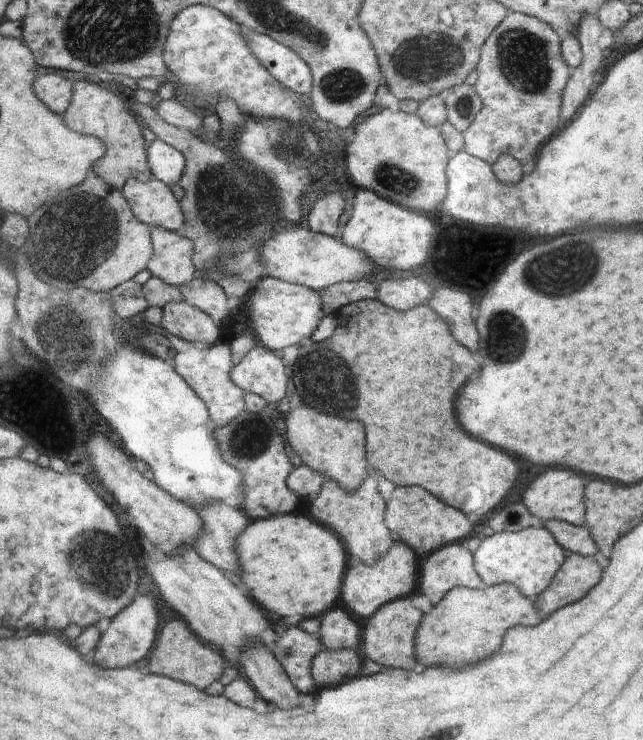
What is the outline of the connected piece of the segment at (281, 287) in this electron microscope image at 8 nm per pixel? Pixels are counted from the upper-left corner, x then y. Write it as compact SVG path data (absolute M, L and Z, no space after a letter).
M260 277L250 294L250 302L246 305L252 312L249 327L252 326L256 332L257 344L266 346L274 352L284 350L292 344L310 342L309 337L314 334L320 320L325 317L322 298L318 296L318 291L300 284L290 284L274 277Z

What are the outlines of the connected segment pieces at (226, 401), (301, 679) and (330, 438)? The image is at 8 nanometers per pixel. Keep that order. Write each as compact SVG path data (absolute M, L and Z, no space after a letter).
M170 336L170 340L176 349L174 368L195 389L196 396L207 404L212 424L216 427L224 427L243 414L247 408L244 404L245 390L238 388L231 379L234 364L232 364L228 343L203 345L176 340L174 336Z
M299 627L280 628L277 639L269 646L278 664L284 668L297 694L312 694L312 658L324 647L319 638Z
M293 397L293 412L286 414L286 436L294 455L300 456L302 465L314 472L324 474L327 479L334 480L346 492L356 492L364 484L371 471L366 454L366 434L364 424L354 420L336 418L332 414L324 414L306 404L301 404Z

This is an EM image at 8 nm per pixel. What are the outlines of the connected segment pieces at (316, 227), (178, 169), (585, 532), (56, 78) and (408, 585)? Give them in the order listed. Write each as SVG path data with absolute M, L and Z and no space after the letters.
M339 192L325 193L310 205L308 220L305 223L308 229L336 239L337 229L342 224L340 216L346 209L344 195Z
M154 139L148 144L148 162L151 164L152 176L169 186L174 186L178 178L183 176L184 166L187 166L184 157L179 149L163 140Z
M546 520L544 528L552 531L567 553L594 557L594 554L599 551L592 533L585 526L579 527L560 520Z
M55 73L40 75L36 80L36 90L44 96L44 102L56 112L66 112L74 94L74 82Z
M396 540L380 560L376 560L374 566L353 564L348 568L347 576L344 576L342 601L352 614L360 618L371 618L386 602L392 602L400 596L408 597L416 586L416 556L414 551L405 543Z

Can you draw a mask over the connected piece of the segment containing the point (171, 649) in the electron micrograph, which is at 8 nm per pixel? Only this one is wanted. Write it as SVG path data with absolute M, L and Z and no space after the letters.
M170 620L164 628L161 628L160 638L150 658L150 672L174 676L176 680L184 680L188 684L194 684L196 688L203 690L222 676L224 662L222 658L208 646L204 646L194 634L186 622L182 620Z

